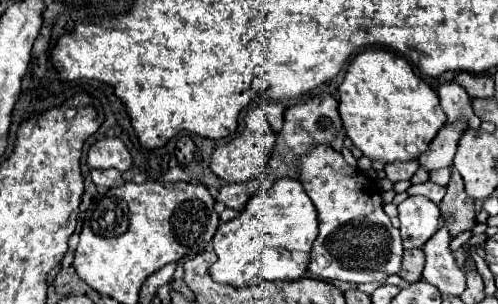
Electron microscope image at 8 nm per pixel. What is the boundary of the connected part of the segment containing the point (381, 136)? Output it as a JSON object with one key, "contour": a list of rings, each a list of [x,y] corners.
{"contour":[[[365,49],[349,63],[345,79],[339,85],[339,115],[353,145],[359,147],[365,157],[381,159],[383,163],[419,159],[447,121],[443,109],[439,107],[437,93],[413,73],[411,65],[401,55],[387,49]]]}

